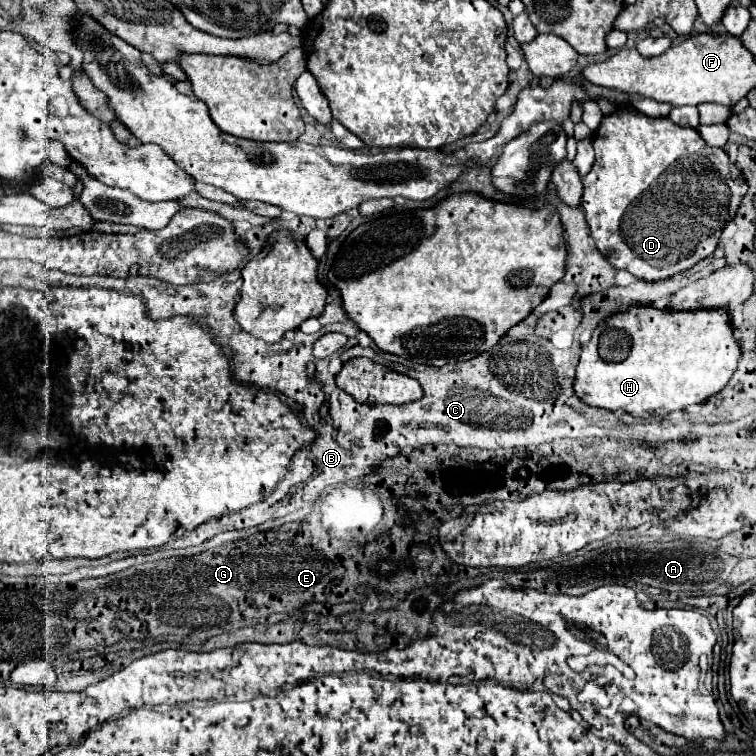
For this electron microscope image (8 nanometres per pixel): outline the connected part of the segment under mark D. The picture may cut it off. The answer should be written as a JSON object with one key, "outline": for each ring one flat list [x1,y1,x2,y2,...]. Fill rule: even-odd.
{"outline":[[617,108,613,114,603,116,599,130,593,134,593,148,595,148,595,164,593,164,591,172,583,178,585,192,583,192,583,198,581,198,581,206,585,210,585,218,587,218,587,224,589,224,589,230,591,230,591,238,595,240,597,250,605,256,605,260,609,264,613,264,617,270,627,270,641,280,655,282,655,280,665,280,673,274,679,274,679,272,691,268,695,262,707,258,715,252,723,228,735,216,737,206,747,192,747,182,745,182,741,170,737,170,737,166,729,160,729,156,723,148,707,146,707,142,701,138,701,134,693,128,677,126,669,118,651,118,651,116,645,116,639,110,631,110,631,108]]}

